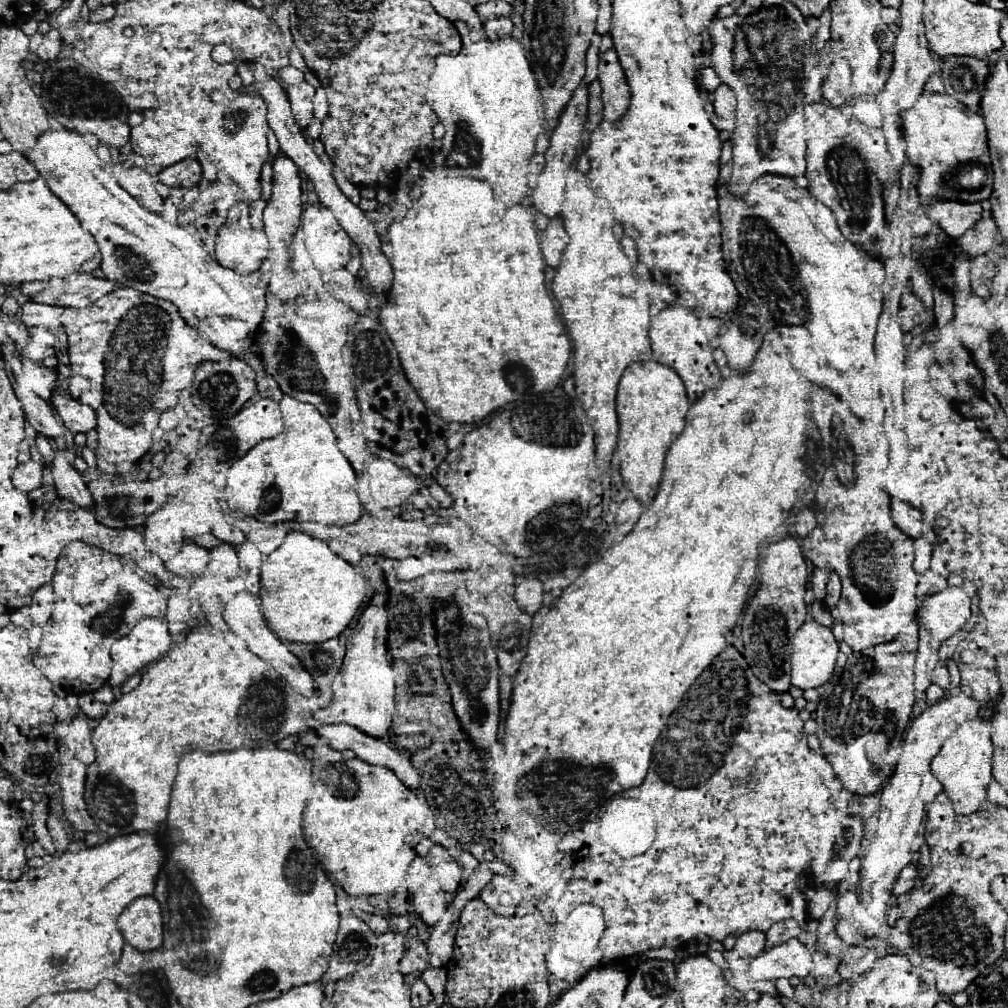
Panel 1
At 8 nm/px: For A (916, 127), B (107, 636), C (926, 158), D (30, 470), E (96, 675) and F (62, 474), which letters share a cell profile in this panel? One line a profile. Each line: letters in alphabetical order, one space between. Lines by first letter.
A C
B E
D
F

